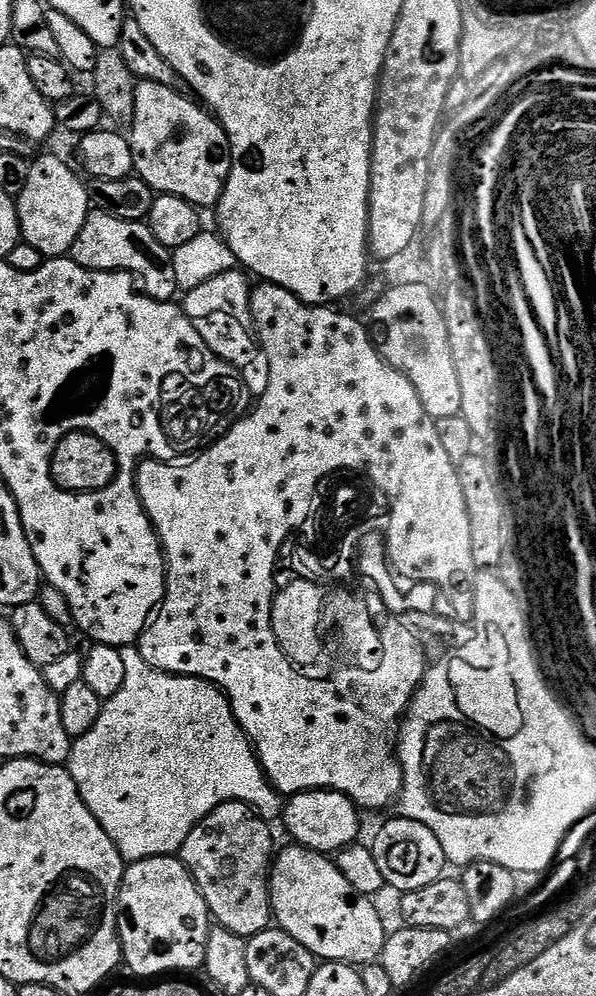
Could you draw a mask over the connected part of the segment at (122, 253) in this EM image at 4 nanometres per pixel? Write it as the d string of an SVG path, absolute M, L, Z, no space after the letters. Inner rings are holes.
M89 211L82 226L82 234L72 247L70 258L78 266L95 272L130 272L138 278L143 291L154 300L171 301L177 295L172 252L148 229L147 223L138 220L114 218L105 212Z

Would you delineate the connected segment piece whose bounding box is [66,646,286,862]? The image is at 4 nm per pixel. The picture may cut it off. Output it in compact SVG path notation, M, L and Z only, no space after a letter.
M125 646L120 649L120 653L122 662L126 665L126 682L122 682L122 690L118 690L114 698L104 701L102 714L98 714L98 722L94 722L91 730L75 737L66 767L78 786L78 794L82 794L82 802L86 802L90 814L98 818L102 830L106 830L110 842L118 846L125 861L145 860L155 856L176 856L182 842L186 842L186 834L190 834L190 830L194 830L194 826L198 826L198 822L202 822L206 814L210 814L226 802L237 800L243 804L249 804L251 808L256 809L262 819L269 822L279 821L284 811L285 797L277 792L272 787L272 783L264 777L264 771L260 765L260 759L256 756L252 741L240 729L240 723L237 722L236 715L232 713L227 696L209 680L203 680L197 676L172 676L169 672L159 672L154 666L150 666L150 662L146 662L146 658L142 658L139 647Z

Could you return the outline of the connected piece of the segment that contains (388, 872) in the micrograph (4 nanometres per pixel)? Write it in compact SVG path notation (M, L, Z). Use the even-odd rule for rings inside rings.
M395 819L386 821L377 830L376 837L370 840L374 862L378 862L382 878L389 889L397 888L400 894L420 891L445 875L444 868L449 867L448 859L442 850L442 842L438 842L438 838L434 838L433 832L426 830L422 822Z

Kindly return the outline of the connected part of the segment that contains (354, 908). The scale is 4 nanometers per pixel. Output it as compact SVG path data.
M291 847L275 853L268 882L272 914L278 927L290 934L290 938L298 938L298 942L321 961L353 966L379 961L386 931L376 909L377 901L358 894L358 890L342 878L335 859L309 848Z

